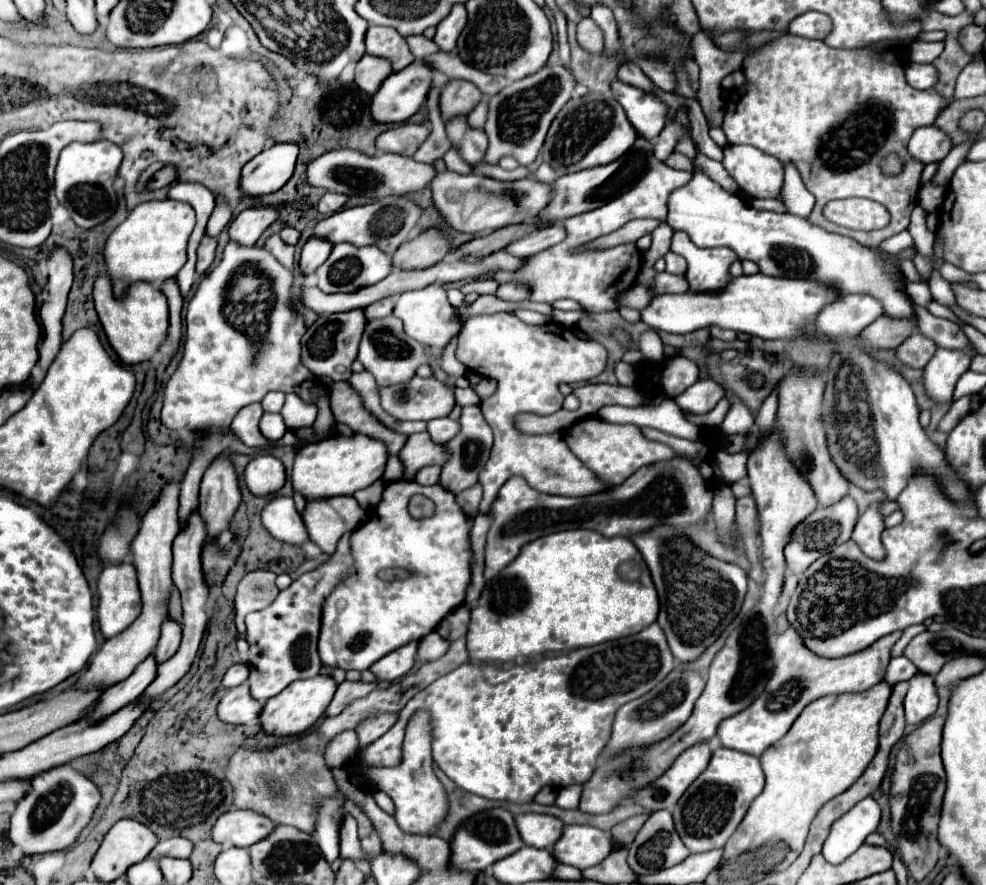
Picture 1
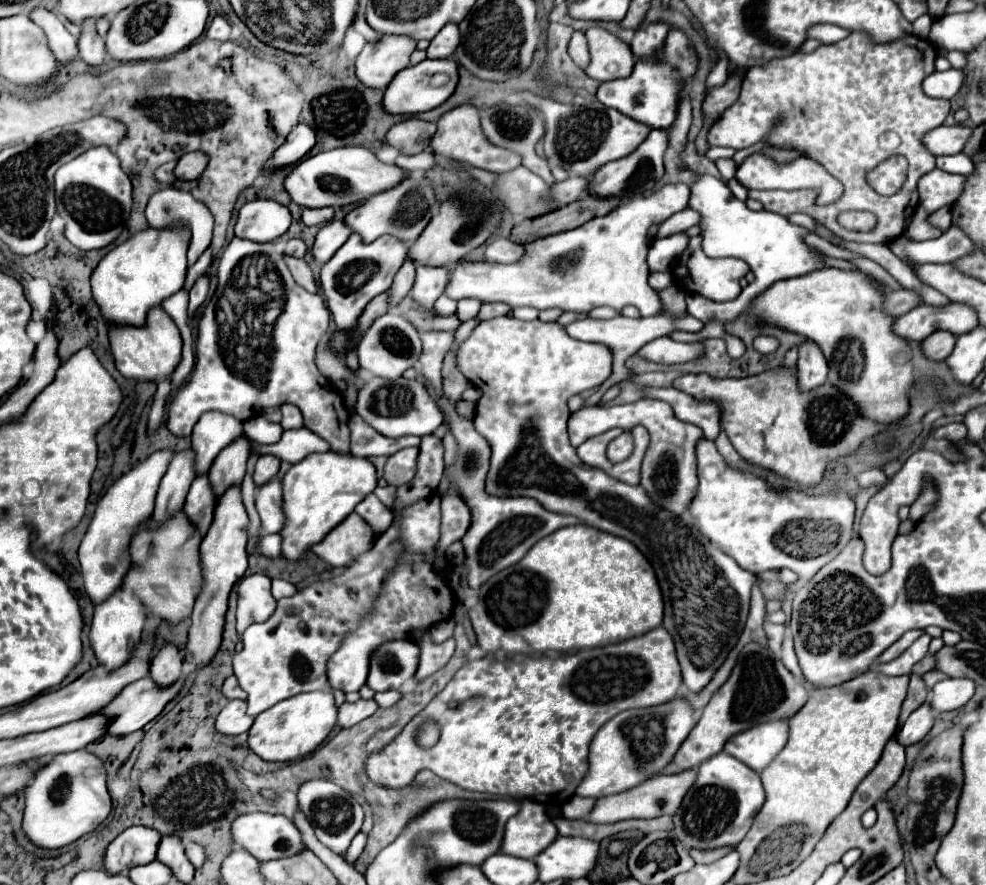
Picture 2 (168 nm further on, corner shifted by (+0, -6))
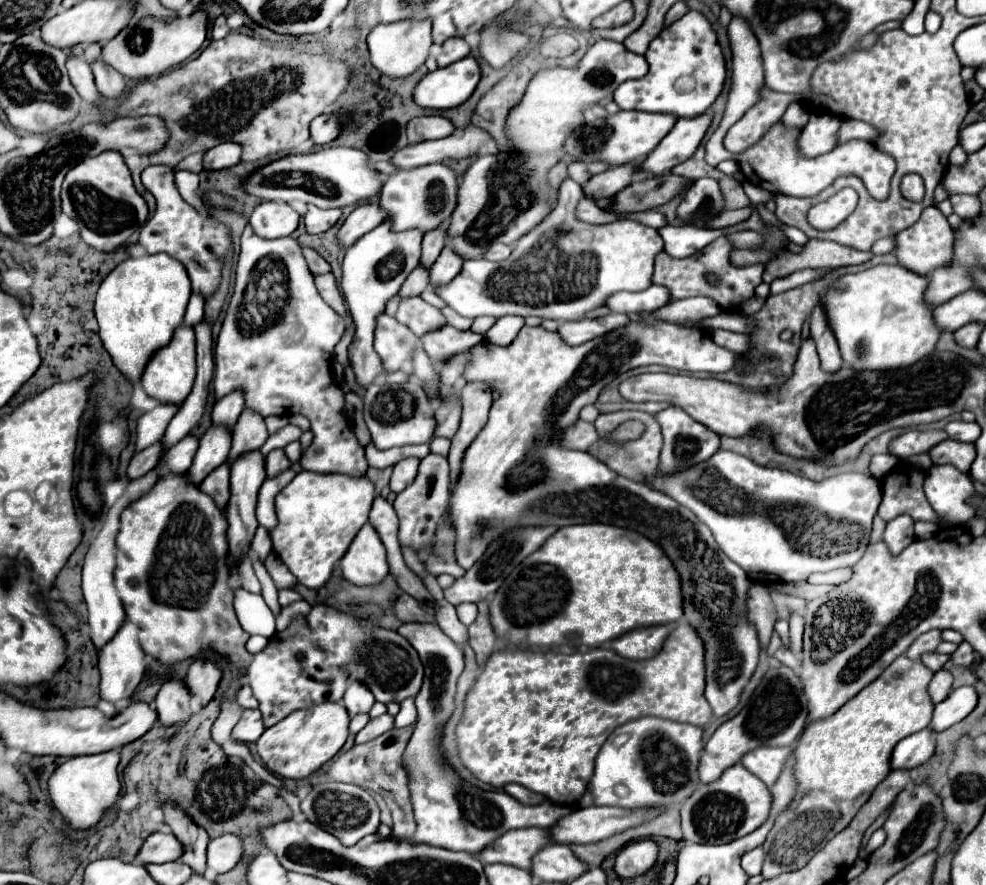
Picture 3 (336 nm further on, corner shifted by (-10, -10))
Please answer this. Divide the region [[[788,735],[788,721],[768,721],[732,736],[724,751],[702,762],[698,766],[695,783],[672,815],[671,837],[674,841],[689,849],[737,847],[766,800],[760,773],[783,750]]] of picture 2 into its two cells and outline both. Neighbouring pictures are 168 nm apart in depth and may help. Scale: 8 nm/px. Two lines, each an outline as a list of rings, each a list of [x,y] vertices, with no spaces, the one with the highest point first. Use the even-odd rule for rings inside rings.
[[[768,721],[732,736],[726,742],[724,752],[737,758],[754,772],[761,773],[783,750],[788,735],[788,721]]]
[[[721,751],[698,766],[695,783],[672,815],[671,837],[689,849],[735,848],[751,829],[765,800],[760,773]]]

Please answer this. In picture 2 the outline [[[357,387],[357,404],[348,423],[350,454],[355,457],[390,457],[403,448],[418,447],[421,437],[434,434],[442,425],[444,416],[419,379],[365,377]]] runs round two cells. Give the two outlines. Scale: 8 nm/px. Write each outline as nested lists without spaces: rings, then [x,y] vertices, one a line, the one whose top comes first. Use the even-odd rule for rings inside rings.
[[[365,377],[357,387],[358,396],[354,413],[359,414],[368,426],[386,438],[401,438],[409,435],[423,437],[434,434],[442,425],[444,416],[419,379]]]
[[[357,413],[350,415],[350,454],[368,459],[378,456],[390,457],[398,450],[408,447],[418,447],[421,437],[401,436],[401,438],[386,438],[365,423]]]

